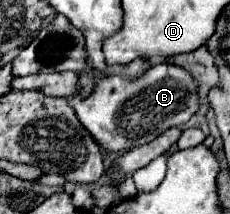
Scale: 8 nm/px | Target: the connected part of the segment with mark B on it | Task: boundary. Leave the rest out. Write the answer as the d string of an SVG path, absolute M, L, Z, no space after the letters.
M166 62L154 64L138 80L122 80L120 76L98 76L88 96L82 96L82 92L78 90L68 98L68 102L76 110L78 120L98 140L98 144L104 150L112 152L130 150L146 144L148 140L154 140L162 130L186 122L192 114L196 114L200 106L192 76L184 68Z

